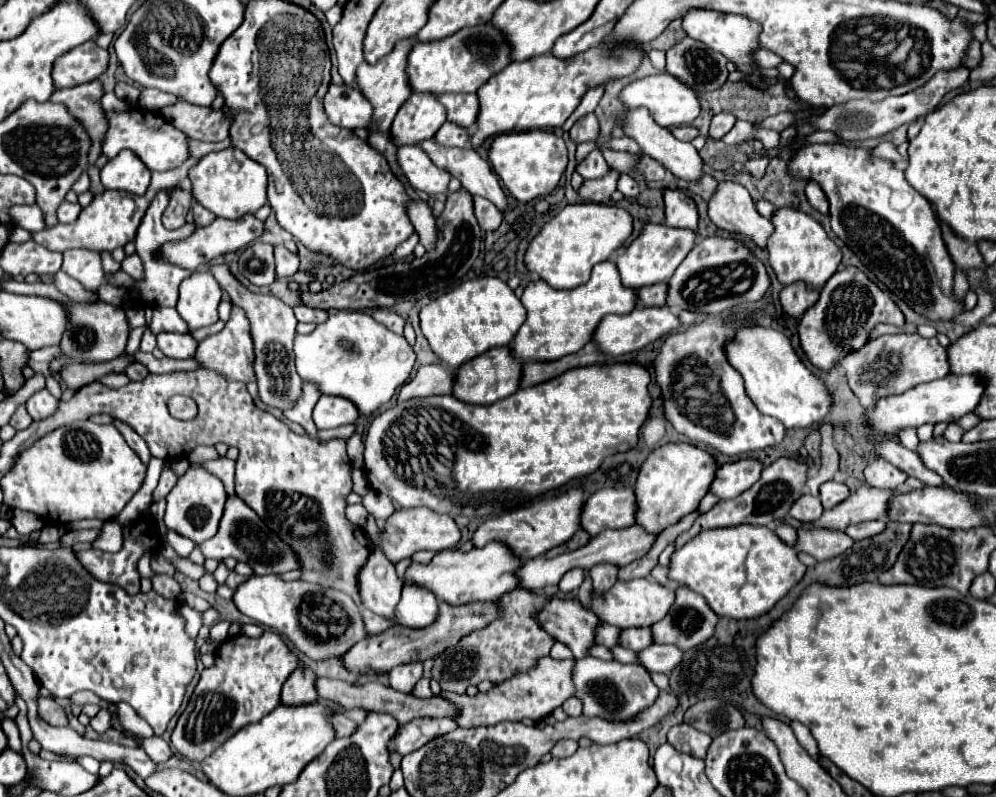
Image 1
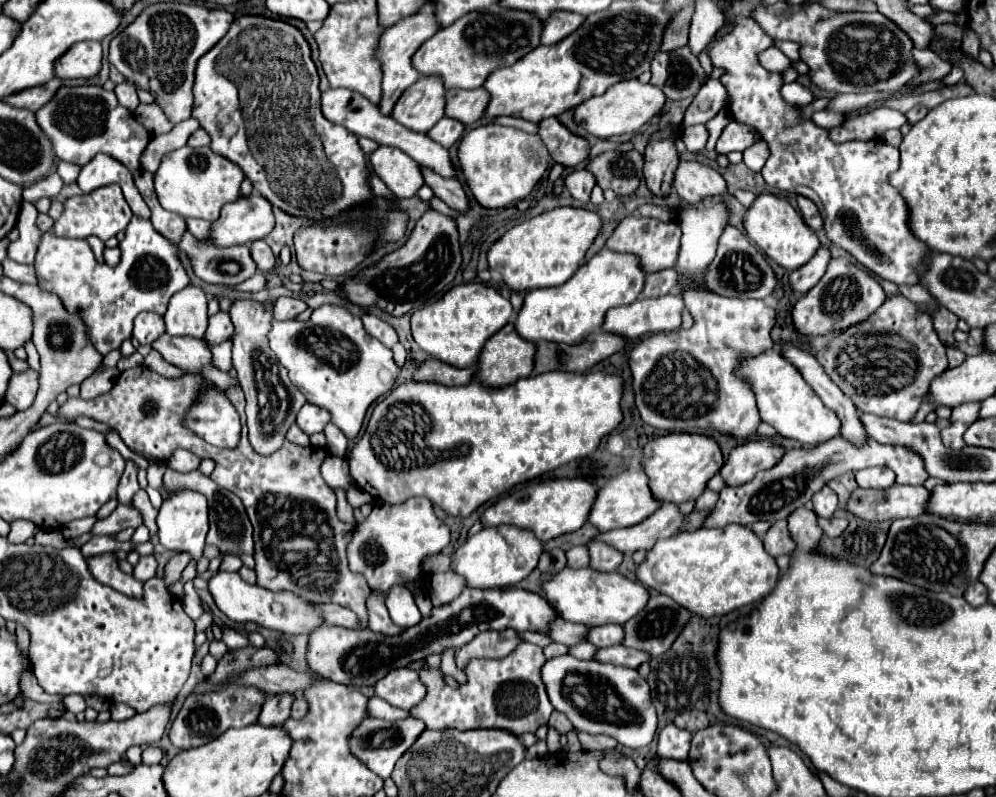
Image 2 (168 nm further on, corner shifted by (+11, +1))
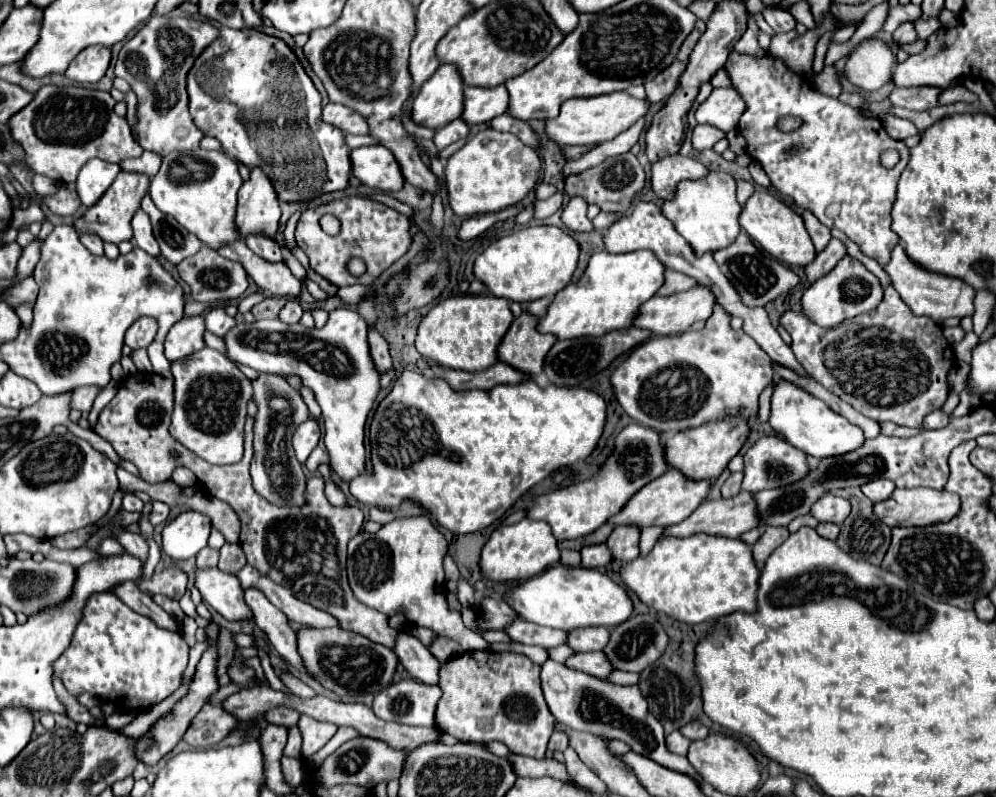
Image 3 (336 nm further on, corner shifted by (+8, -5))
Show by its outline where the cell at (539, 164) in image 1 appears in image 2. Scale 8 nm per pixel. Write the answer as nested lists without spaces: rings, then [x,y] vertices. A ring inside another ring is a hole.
[[[482,125],[462,137],[458,145],[458,161],[472,197],[482,207],[494,209],[526,199],[548,169],[550,155],[538,135],[502,125]]]

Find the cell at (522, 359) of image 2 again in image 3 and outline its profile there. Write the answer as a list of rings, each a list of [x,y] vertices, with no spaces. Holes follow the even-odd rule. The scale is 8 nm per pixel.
[[[521,313],[511,323],[507,335],[497,349],[499,361],[529,377],[537,377],[543,371],[543,359],[557,341],[551,335],[539,333],[535,327],[537,321],[529,313]]]

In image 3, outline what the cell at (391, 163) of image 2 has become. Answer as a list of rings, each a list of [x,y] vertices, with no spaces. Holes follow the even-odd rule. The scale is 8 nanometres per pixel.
[[[361,147],[351,151],[353,175],[361,179],[363,185],[371,189],[381,189],[385,193],[401,191],[405,185],[399,163],[387,147]]]

